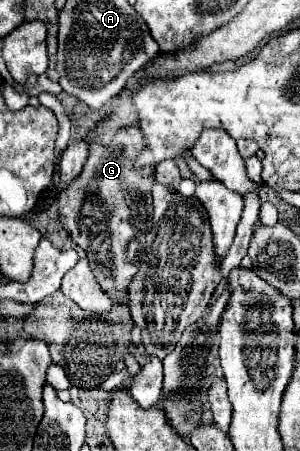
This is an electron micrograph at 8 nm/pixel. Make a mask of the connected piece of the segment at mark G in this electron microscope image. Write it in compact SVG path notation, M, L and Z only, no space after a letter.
M128 127L116 133L110 145L90 145L88 161L80 177L72 183L72 189L66 189L58 195L58 219L62 229L70 239L86 251L86 259L94 271L94 277L100 289L114 303L128 303L128 285L138 273L140 265L146 261L146 235L152 229L152 185L154 185L154 167L134 167L140 151L146 149L146 141L138 127Z

